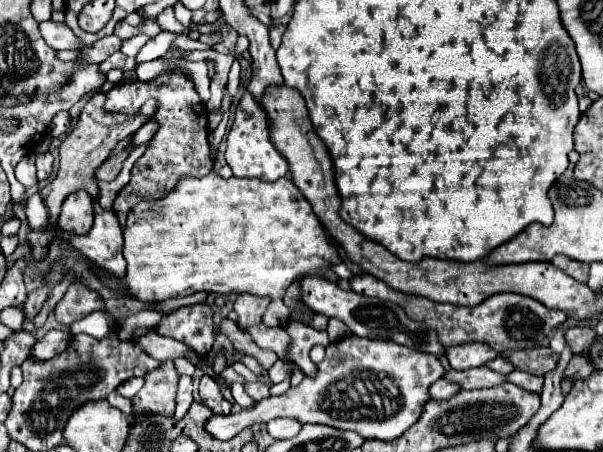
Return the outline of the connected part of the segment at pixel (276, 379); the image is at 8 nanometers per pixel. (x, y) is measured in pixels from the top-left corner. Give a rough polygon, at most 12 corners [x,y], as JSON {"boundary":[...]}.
{"boundary":[[279,359],[269,369],[269,379],[281,383],[291,365]]}

